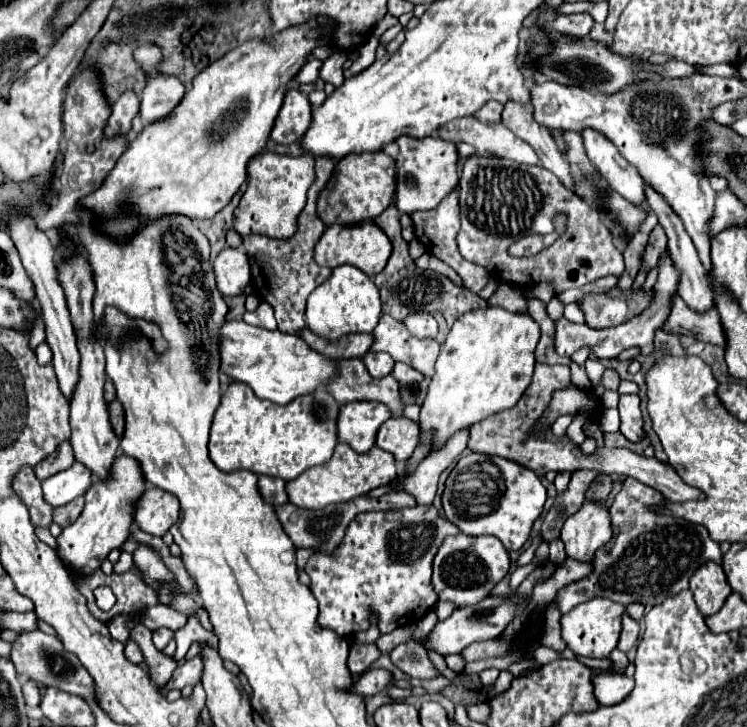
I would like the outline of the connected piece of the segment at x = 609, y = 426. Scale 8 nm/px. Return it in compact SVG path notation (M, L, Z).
M607 408L600 422L600 428L603 432L612 433L619 431L620 416L617 408Z

